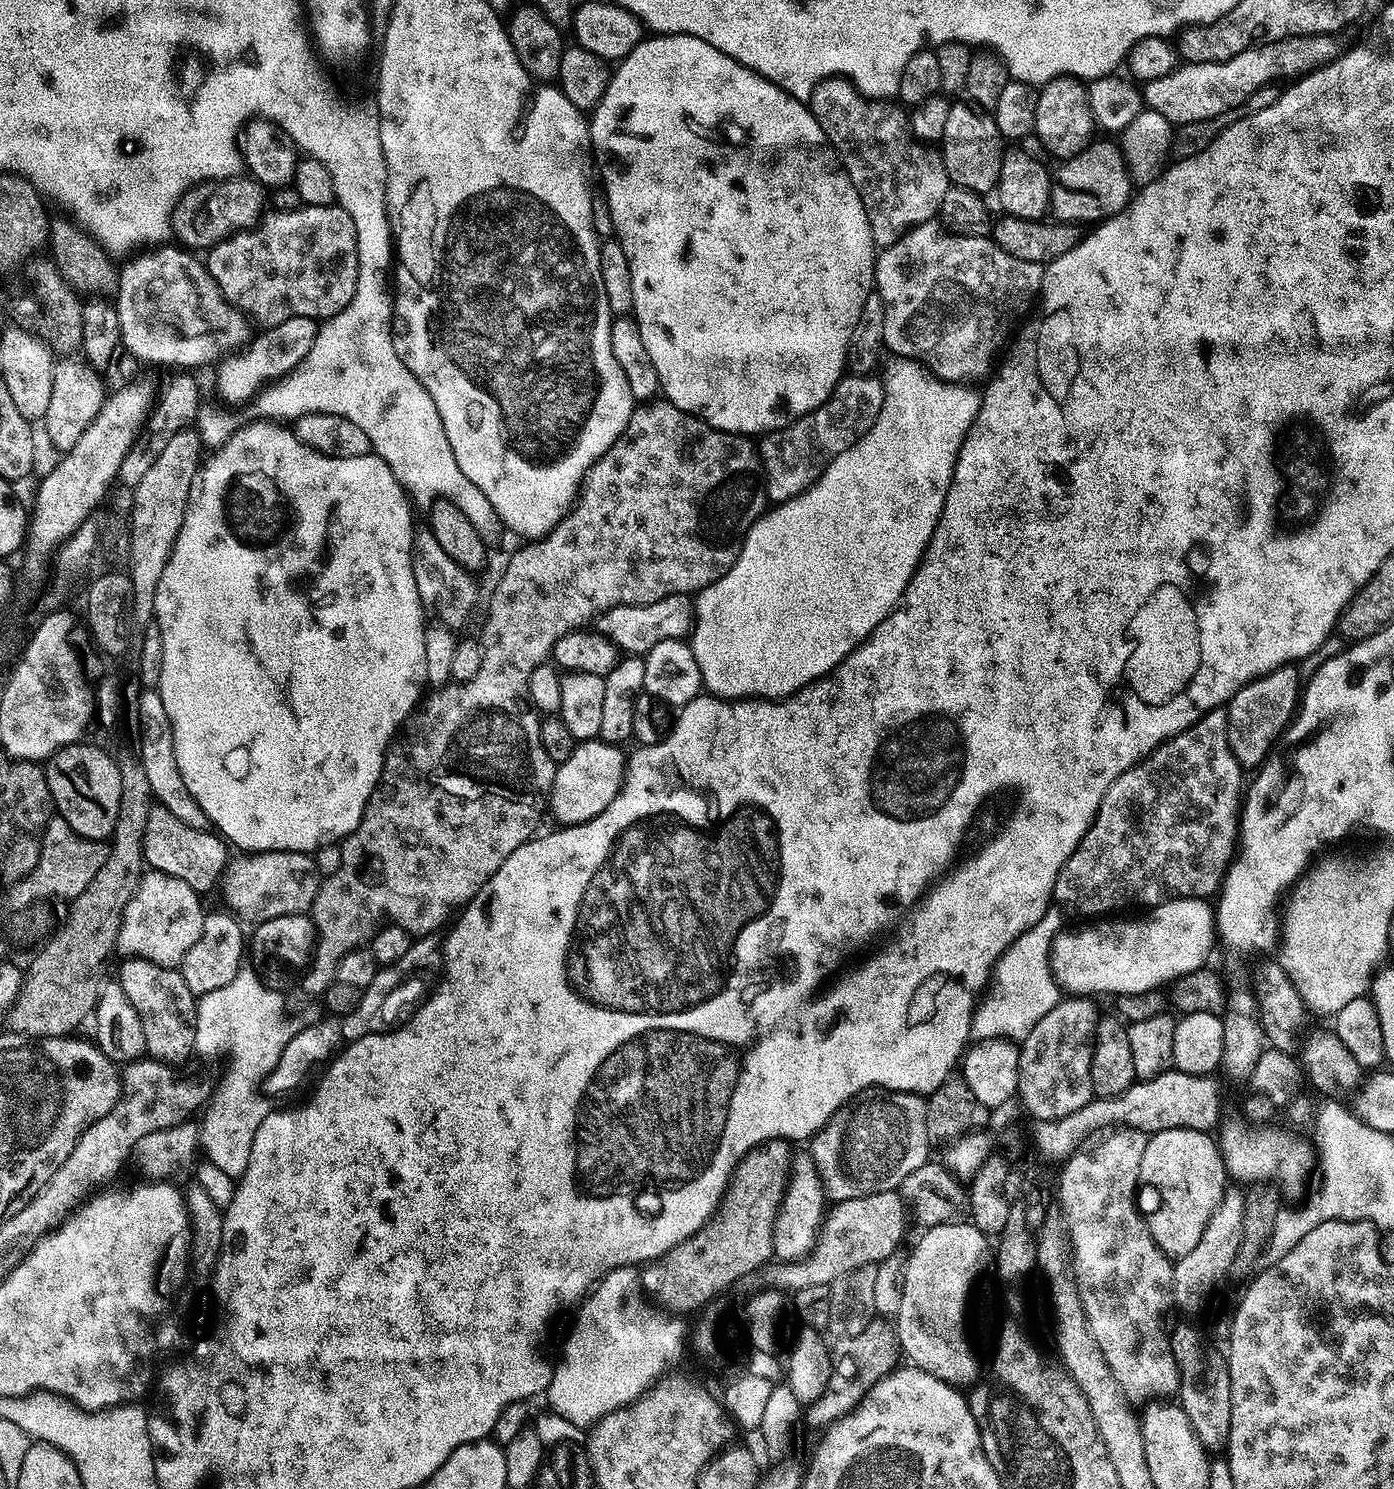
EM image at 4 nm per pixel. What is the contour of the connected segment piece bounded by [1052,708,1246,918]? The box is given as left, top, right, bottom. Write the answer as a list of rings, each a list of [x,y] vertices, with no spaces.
[[[1224,708],[1210,710],[1197,724],[1191,724],[1184,732],[1178,733],[1174,739],[1168,740],[1165,744],[1154,749],[1145,760],[1135,764],[1130,770],[1126,770],[1126,774],[1119,776],[1110,786],[1110,790],[1106,790],[1100,803],[1100,809],[1096,811],[1094,822],[1088,827],[1082,842],[1078,842],[1074,854],[1070,854],[1070,858],[1058,874],[1056,885],[1052,891],[1055,903],[1061,909],[1067,910],[1069,908],[1070,911],[1084,916],[1080,918],[1100,918],[1105,914],[1112,914],[1108,912],[1114,911],[1115,908],[1126,907],[1127,904],[1141,904],[1141,909],[1147,910],[1155,908],[1157,904],[1163,904],[1165,900],[1215,897],[1224,883],[1224,875],[1228,873],[1228,865],[1232,863],[1238,852],[1242,789],[1246,784],[1243,775],[1245,776],[1245,773],[1228,745],[1227,711]]]

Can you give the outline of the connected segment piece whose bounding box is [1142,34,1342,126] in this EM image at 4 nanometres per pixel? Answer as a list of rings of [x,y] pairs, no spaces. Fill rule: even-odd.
[[[1335,35],[1326,36],[1291,36],[1285,40],[1276,40],[1272,44],[1254,44],[1252,47],[1242,50],[1242,54],[1234,54],[1226,62],[1214,62],[1213,64],[1190,64],[1181,63],[1173,68],[1166,78],[1147,81],[1143,85],[1145,105],[1151,111],[1162,114],[1173,126],[1189,124],[1190,122],[1202,122],[1215,116],[1221,116],[1227,112],[1234,111],[1235,108],[1243,108],[1244,103],[1259,88],[1266,88],[1275,85],[1275,80],[1292,82],[1297,78],[1308,75],[1309,72],[1318,70],[1326,66],[1332,60],[1337,60],[1342,55],[1342,47]]]

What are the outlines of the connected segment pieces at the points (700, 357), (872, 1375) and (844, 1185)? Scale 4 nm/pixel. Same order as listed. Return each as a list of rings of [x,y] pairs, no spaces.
[[[652,34],[641,40],[638,46],[634,46],[634,50],[630,50],[630,54],[626,54],[609,75],[606,94],[597,102],[590,116],[590,148],[594,153],[595,167],[596,164],[600,167],[600,180],[604,183],[602,191],[610,206],[612,231],[615,239],[619,240],[621,246],[626,250],[626,258],[630,262],[630,282],[634,290],[631,315],[642,334],[646,354],[650,354],[650,362],[654,362],[654,370],[658,370],[663,399],[678,406],[678,410],[689,412],[692,416],[705,420],[707,424],[718,430],[737,434],[779,432],[788,424],[793,424],[799,416],[808,416],[818,406],[822,406],[822,402],[830,398],[834,386],[838,386],[838,382],[846,374],[850,334],[854,334],[854,326],[858,326],[858,318],[862,318],[862,306],[866,306],[866,298],[873,295],[874,292],[878,249],[870,234],[870,218],[866,218],[866,206],[862,206],[862,198],[858,198],[858,190],[854,190],[854,182],[850,182],[850,178],[844,172],[838,154],[832,149],[832,143],[826,138],[822,126],[818,126],[818,118],[814,118],[811,107],[805,101],[786,94],[786,90],[782,90],[774,82],[762,78],[762,74],[742,66],[742,62],[730,58],[730,54],[722,54],[722,50],[716,50],[714,46],[710,46],[710,42],[702,42],[702,38],[694,38],[686,34],[674,34],[673,36]]]
[[[884,1318],[873,1320],[870,1326],[866,1326],[866,1330],[862,1330],[862,1334],[854,1334],[841,1341],[841,1344],[835,1345],[834,1348],[828,1391],[806,1408],[806,1420],[816,1428],[823,1429],[852,1411],[858,1403],[858,1398],[865,1396],[884,1376],[896,1371],[902,1360],[899,1334]]]
[[[875,1086],[847,1100],[810,1140],[810,1151],[825,1197],[839,1202],[894,1192],[918,1166],[929,1163],[927,1105],[927,1099],[915,1092],[892,1092]]]

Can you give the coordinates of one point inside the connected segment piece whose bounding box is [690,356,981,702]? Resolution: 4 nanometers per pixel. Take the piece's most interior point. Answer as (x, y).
(815, 577)

